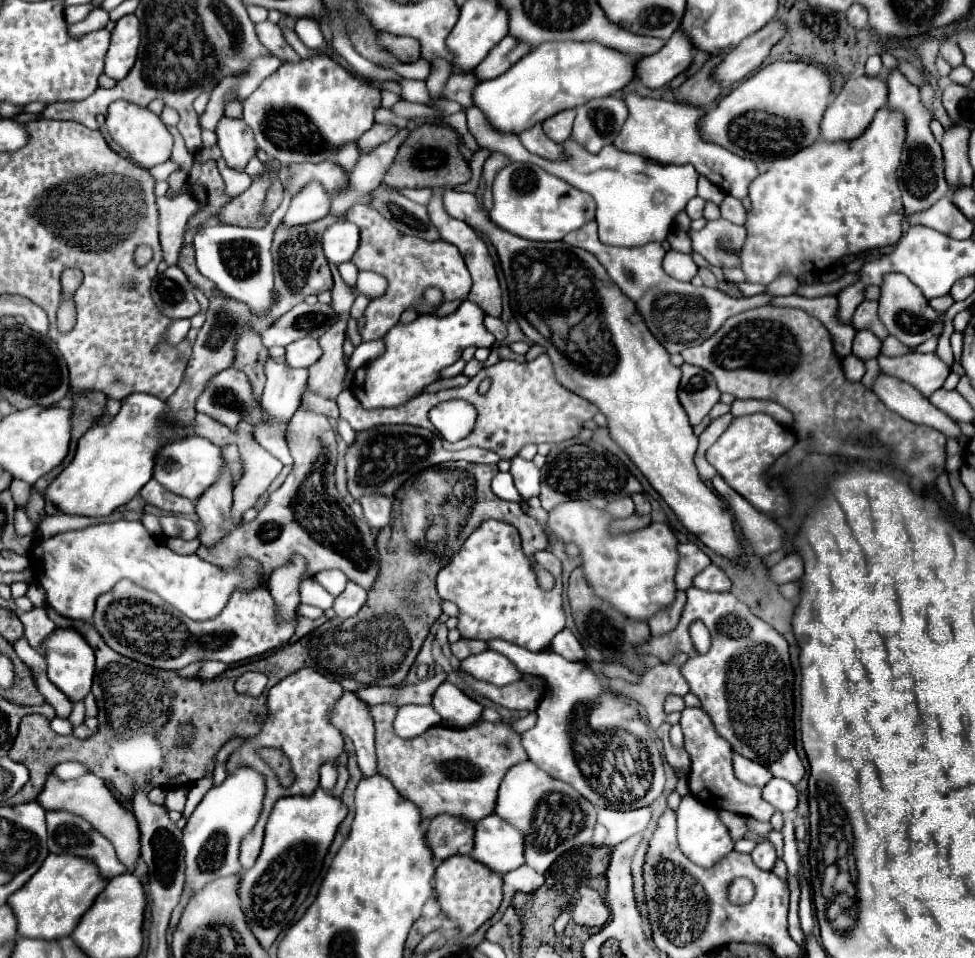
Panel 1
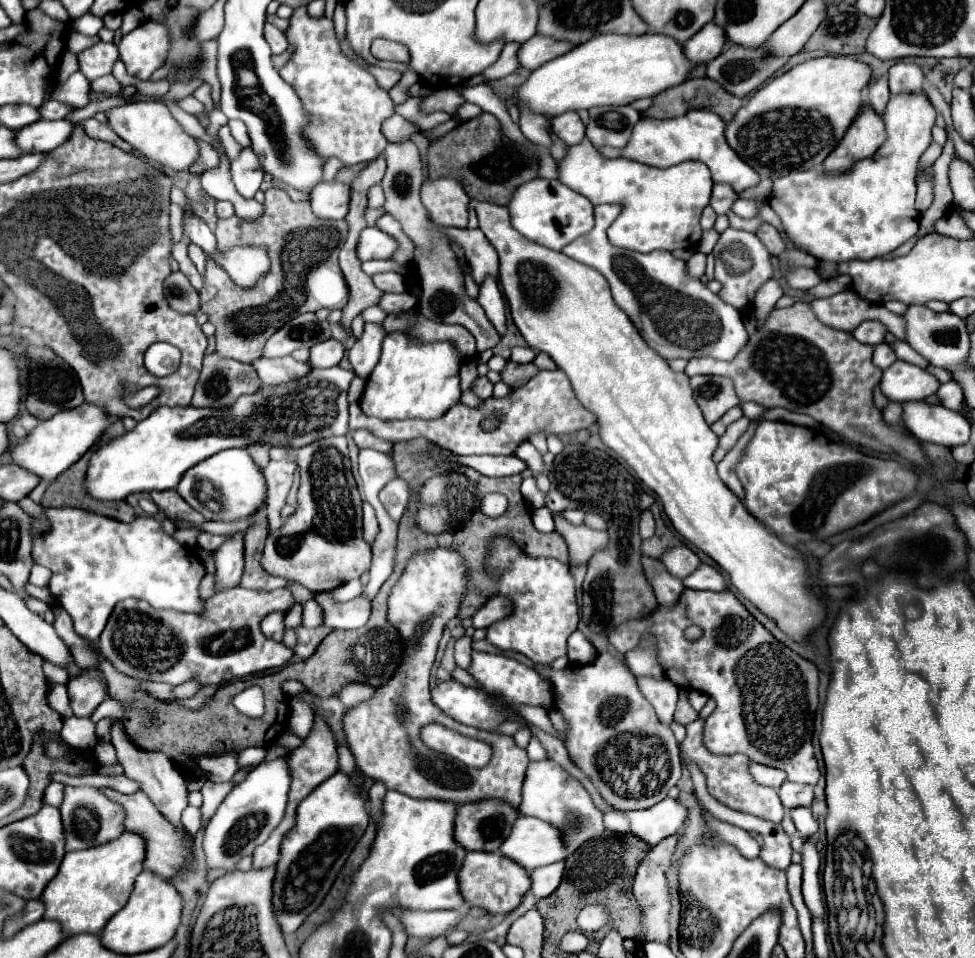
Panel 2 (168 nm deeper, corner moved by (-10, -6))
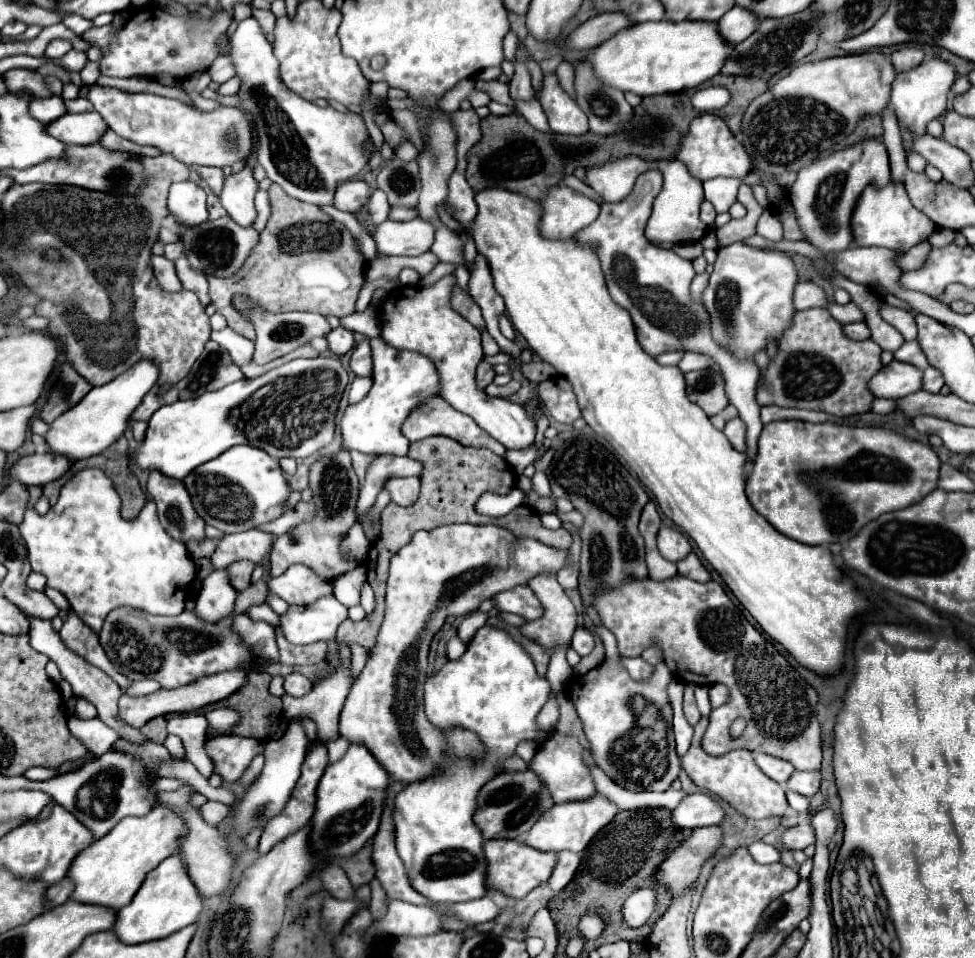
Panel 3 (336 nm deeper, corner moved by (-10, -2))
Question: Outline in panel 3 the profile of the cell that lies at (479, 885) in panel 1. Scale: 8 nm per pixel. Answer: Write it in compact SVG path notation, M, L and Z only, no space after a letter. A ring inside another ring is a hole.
M487 840L483 844L483 854L487 860L487 888L515 900L525 898L533 888L547 882L547 876L555 866L555 854L543 854L517 840Z

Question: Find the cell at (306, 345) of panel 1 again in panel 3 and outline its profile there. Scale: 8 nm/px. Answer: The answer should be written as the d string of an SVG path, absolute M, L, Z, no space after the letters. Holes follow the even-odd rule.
M335 328L335 330L331 330L327 336L327 342L329 342L329 350L333 352L333 354L337 354L337 356L341 356L341 354L345 354L345 352L349 352L351 348L353 348L353 332L349 332L347 328Z

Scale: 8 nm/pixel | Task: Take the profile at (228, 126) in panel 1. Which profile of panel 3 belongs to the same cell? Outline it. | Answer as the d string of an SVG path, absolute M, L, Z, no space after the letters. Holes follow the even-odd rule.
M245 166L245 170L231 174L225 178L223 192L221 192L221 202L231 218L237 220L241 226L251 226L255 220L255 206L253 198L259 182L253 176L253 170Z

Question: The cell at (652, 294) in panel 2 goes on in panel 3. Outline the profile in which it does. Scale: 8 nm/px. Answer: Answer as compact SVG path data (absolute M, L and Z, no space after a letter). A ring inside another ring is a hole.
M647 170L643 172L633 192L615 204L601 204L601 214L593 224L583 228L577 236L573 236L575 242L589 244L597 252L601 260L601 268L607 280L609 294L615 304L625 308L635 324L635 330L639 332L639 344L647 354L653 358L665 352L697 352L697 354L709 354L723 372L723 378L727 382L727 398L729 402L739 410L739 418L747 424L747 462L751 462L757 454L757 438L761 434L761 418L759 418L759 404L755 400L755 388L759 382L759 368L751 358L737 358L727 348L719 346L711 334L711 322L701 320L705 316L705 310L701 304L693 302L689 292L689 282L695 276L695 270L689 260L677 256L673 250L659 248L645 240L641 232L641 218L649 218L651 204L655 196L661 190L661 172L659 170Z

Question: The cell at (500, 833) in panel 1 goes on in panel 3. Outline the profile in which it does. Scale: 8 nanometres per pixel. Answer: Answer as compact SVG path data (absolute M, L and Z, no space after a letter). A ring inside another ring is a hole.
M595 794L591 800L583 800L583 802L555 804L553 808L541 814L535 826L521 840L523 844L539 852L561 852L561 850L581 852L589 844L591 836L595 836L595 832L599 832L605 824L609 824L615 814L617 814L617 806L611 804L607 798L603 798L601 794Z

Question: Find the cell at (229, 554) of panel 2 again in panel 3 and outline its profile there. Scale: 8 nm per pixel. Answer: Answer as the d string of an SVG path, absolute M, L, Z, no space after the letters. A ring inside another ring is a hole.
M227 568L213 570L203 580L203 588L197 596L195 612L199 612L199 616L203 616L203 620L221 620L223 616L231 614L235 594L237 592L229 582Z

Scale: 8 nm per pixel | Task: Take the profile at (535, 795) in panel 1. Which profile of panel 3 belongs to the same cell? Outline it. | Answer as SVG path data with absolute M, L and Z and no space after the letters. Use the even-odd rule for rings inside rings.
M551 734L537 750L533 760L529 762L529 768L537 774L541 784L549 790L551 800L555 804L561 802L573 802L573 800L589 800L595 796L595 786L591 780L591 774L583 762L583 746L573 736L561 736Z

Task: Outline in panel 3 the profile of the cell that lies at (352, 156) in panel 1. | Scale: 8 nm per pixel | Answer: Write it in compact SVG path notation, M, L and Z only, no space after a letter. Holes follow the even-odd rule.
M373 190L369 196L369 212L371 212L371 220L375 224L387 220L387 212L389 212L389 204L387 204L387 196L383 196L381 190Z

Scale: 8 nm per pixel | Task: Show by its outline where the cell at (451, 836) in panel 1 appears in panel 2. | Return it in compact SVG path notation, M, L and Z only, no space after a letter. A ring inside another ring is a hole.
M477 800L459 806L455 818L455 840L467 850L495 852L511 834L519 810L503 800Z

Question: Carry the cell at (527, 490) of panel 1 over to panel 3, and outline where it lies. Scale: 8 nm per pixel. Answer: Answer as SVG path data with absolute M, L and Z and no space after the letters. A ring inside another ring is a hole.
M449 274L431 288L399 286L391 290L391 296L387 296L381 306L381 336L387 344L399 350L413 350L435 360L443 380L441 398L477 420L479 426L505 444L507 450L529 448L535 440L535 424L529 420L523 406L503 398L491 398L475 384L475 368L483 360L481 332L449 306L451 284L455 284L455 276Z

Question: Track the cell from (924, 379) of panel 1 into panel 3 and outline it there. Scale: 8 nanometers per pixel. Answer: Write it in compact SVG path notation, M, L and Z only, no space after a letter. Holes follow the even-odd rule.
M899 360L883 366L871 380L869 390L877 398L905 398L923 388L923 372L913 364L905 364Z

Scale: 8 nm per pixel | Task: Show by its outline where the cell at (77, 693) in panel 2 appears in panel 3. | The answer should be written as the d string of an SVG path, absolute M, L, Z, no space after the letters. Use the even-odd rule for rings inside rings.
M77 698L77 702L75 702L75 714L77 714L79 718L95 718L95 716L97 716L97 710L95 710L95 706L93 706L91 702L87 702L85 698Z

